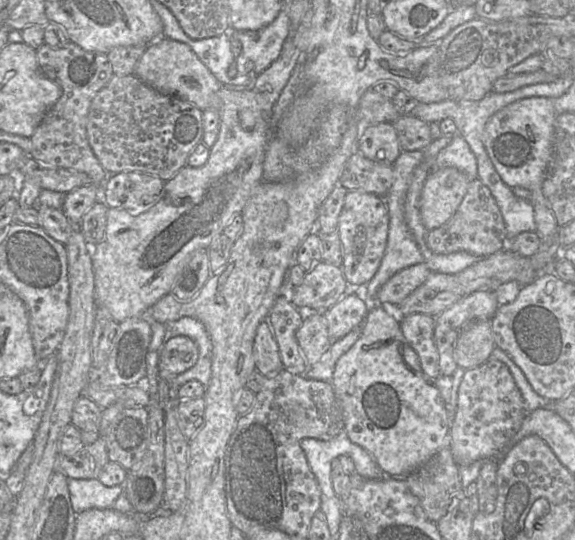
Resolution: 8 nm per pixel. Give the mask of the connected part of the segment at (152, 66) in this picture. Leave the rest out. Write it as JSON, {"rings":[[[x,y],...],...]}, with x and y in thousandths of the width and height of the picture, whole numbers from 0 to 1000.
{"rings":[[[287,67],[271,72],[254,87],[250,98],[242,107],[233,126],[233,139],[252,156],[264,161],[266,165],[287,172],[290,176],[311,180],[313,183],[322,185],[332,191],[334,194],[341,196],[350,206],[362,200],[372,200],[379,204],[381,246],[376,263],[363,276],[365,283],[360,300],[350,309],[332,309],[327,306],[317,309],[301,326],[301,330],[285,337],[285,348],[280,359],[280,367],[259,389],[242,398],[231,400],[216,387],[188,385],[183,435],[177,446],[162,456],[158,465],[158,483],[163,507],[163,550],[167,570],[184,572],[191,581],[193,589],[207,600],[221,591],[254,587],[259,570],[266,567],[270,561],[273,561],[283,548],[296,543],[308,509],[329,483],[332,474],[344,463],[360,463],[369,444],[388,430],[390,422],[398,415],[402,406],[412,396],[419,396],[424,381],[431,374],[437,361],[442,357],[443,346],[457,335],[457,300],[461,293],[461,280],[466,263],[473,252],[470,213],[468,209],[457,206],[456,198],[452,196],[447,185],[447,176],[440,169],[442,152],[437,150],[435,157],[428,161],[386,156],[344,109],[344,106],[332,93],[332,89],[320,80],[303,76]]]}

